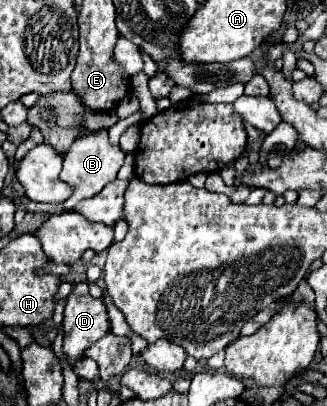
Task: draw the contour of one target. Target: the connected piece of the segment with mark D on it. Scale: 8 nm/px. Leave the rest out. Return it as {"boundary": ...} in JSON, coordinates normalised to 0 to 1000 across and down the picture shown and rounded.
{"boundary":[[[232,697],[220,722],[202,732],[190,800],[196,800],[196,869],[208,874],[214,899],[226,899],[239,884],[251,884],[257,865],[336,815],[336,791],[330,791],[330,771],[318,761],[318,746],[312,746],[312,736],[275,732],[269,697]]]}

